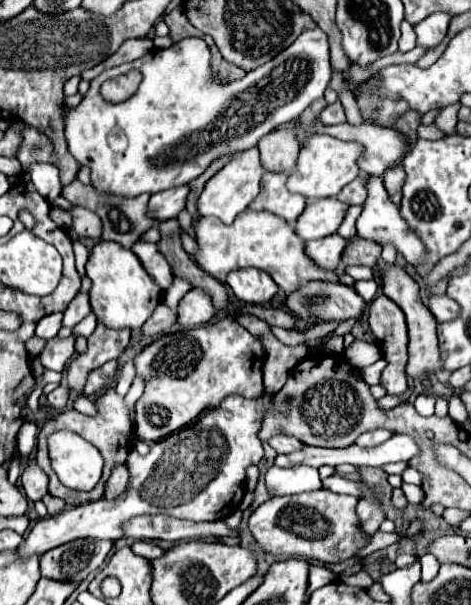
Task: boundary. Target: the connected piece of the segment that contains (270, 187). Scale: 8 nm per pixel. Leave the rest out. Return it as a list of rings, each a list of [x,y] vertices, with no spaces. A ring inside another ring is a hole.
[[[265,171],[261,179],[261,193],[253,201],[251,209],[271,211],[289,223],[295,223],[297,217],[305,211],[307,199],[299,193],[289,193],[287,189],[287,173],[271,173]]]

